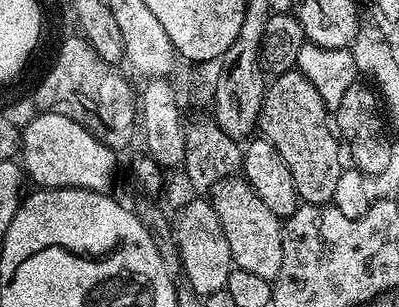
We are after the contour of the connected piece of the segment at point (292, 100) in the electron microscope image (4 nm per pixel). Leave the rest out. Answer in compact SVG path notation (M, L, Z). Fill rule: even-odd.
M280 73L267 84L256 129L268 143L272 143L272 147L276 147L276 151L280 151L280 159L284 159L288 171L292 171L298 200L307 205L331 204L336 195L336 183L344 170L344 149L331 121L320 91L303 73Z

